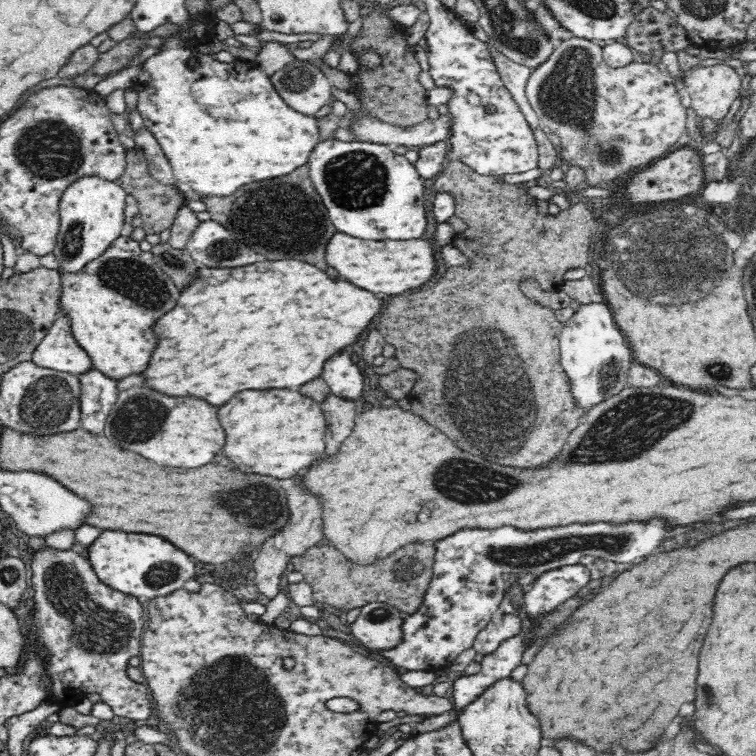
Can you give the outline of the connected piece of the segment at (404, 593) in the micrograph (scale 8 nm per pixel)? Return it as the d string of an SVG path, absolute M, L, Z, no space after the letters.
M316 544L306 548L302 556L290 556L288 560L305 576L312 587L312 600L334 606L341 611L362 608L368 603L390 603L409 615L418 612L424 604L426 593L433 580L435 550L424 544L406 544L386 558L378 558L372 564L356 564L346 558L334 544Z

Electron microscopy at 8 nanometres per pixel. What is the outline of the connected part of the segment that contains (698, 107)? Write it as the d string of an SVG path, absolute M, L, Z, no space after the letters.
M714 64L713 66L692 68L683 79L691 98L691 107L697 114L699 125L702 120L720 121L736 102L740 94L741 79L738 72L729 65Z

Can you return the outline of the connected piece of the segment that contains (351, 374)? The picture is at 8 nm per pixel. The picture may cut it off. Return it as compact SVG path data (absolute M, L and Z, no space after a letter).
M348 352L330 360L322 372L322 378L330 387L332 395L353 403L360 402L364 394L364 379Z

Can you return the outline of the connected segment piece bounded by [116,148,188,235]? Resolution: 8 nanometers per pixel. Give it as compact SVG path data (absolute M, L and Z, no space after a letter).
M140 148L130 149L128 152L129 167L124 176L116 182L124 191L132 194L140 205L140 214L143 219L142 226L146 229L147 234L160 235L166 228L171 228L172 223L177 219L182 208L186 208L188 201L184 192L179 190L177 186L170 186L167 182L160 182L152 177L147 165L147 158L144 151Z

